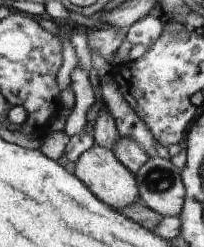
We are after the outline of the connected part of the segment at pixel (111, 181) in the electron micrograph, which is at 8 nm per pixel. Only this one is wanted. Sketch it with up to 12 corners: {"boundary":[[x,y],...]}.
{"boundary":[[95,143],[74,173],[117,210],[141,201],[136,174]]}

